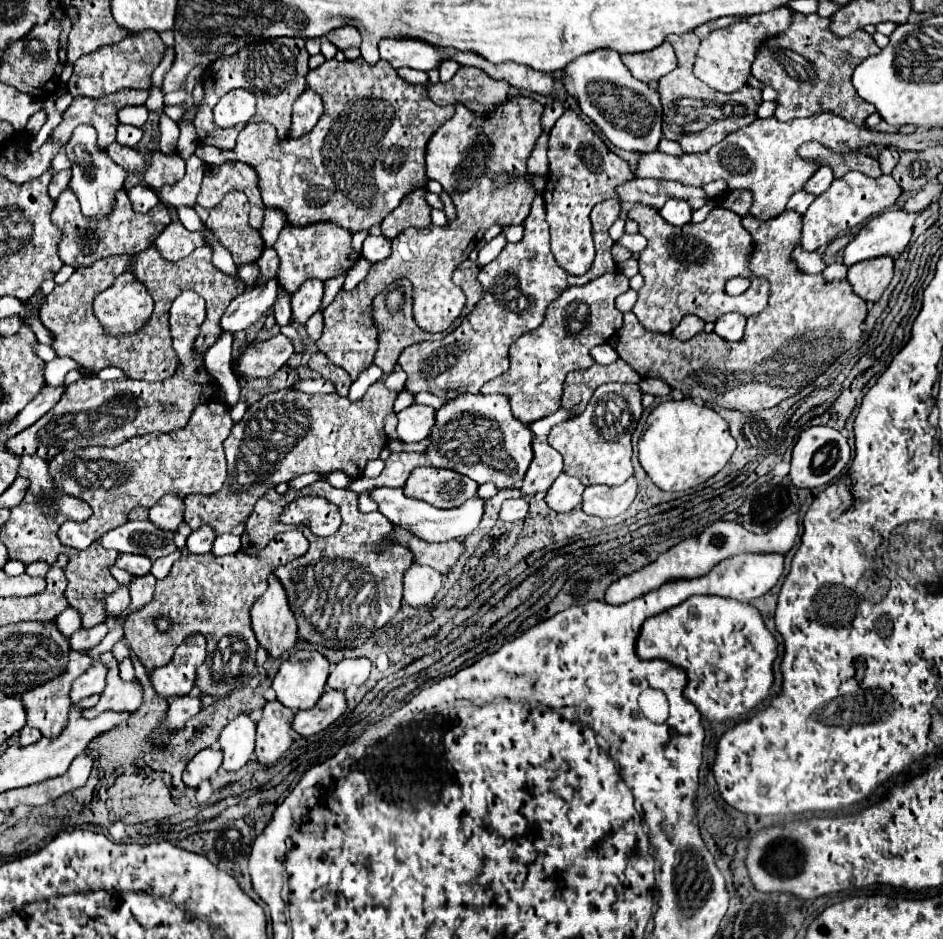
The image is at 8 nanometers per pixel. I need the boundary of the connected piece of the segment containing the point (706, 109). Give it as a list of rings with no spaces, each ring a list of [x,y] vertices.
[[[688,31],[682,35],[670,35],[668,43],[673,46],[676,59],[678,59],[678,67],[664,75],[658,81],[658,93],[662,99],[662,107],[664,107],[664,121],[662,121],[662,133],[666,139],[674,139],[680,143],[682,151],[688,153],[706,153],[710,147],[714,147],[716,143],[720,143],[728,133],[738,131],[746,125],[750,125],[752,121],[758,119],[756,109],[762,103],[762,91],[746,85],[740,91],[734,91],[734,109],[730,111],[730,115],[718,113],[712,105],[716,105],[718,101],[718,93],[712,91],[710,87],[706,87],[693,73],[694,55],[698,51],[698,43],[700,39]]]

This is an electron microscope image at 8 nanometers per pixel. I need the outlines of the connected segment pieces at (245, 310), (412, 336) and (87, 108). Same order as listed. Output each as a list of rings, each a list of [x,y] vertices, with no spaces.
[[[276,279],[268,281],[266,285],[246,289],[242,295],[238,295],[226,309],[226,313],[220,319],[222,333],[240,333],[246,327],[254,325],[262,315],[266,315],[276,299]]]
[[[406,303],[402,309],[390,313],[386,311],[386,315],[376,313],[378,317],[378,333],[380,333],[380,347],[378,353],[374,357],[374,363],[388,375],[394,371],[400,353],[414,345],[414,343],[422,343],[422,341],[438,341],[442,339],[446,333],[428,333],[422,331],[414,319],[412,319],[412,309]]]
[[[130,89],[130,91],[118,91],[104,97],[76,97],[72,105],[66,109],[62,123],[52,131],[52,139],[58,139],[60,143],[66,143],[70,139],[76,125],[82,123],[94,123],[94,129],[98,131],[98,145],[108,147],[116,141],[116,111],[126,105],[144,105],[148,99],[148,91],[144,89]]]

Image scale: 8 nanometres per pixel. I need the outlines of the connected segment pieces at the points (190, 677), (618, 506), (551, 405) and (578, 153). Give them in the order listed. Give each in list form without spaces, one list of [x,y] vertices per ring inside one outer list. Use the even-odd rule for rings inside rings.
[[[202,635],[188,637],[182,645],[178,645],[178,653],[174,657],[178,659],[150,671],[152,687],[164,699],[182,697],[192,691],[196,667],[206,659],[206,639]]]
[[[630,477],[626,483],[618,487],[606,485],[590,485],[582,495],[582,511],[596,517],[616,517],[624,513],[636,497],[636,479]]]
[[[604,273],[586,285],[574,285],[550,303],[542,325],[524,333],[510,345],[510,369],[482,385],[482,395],[506,395],[512,415],[522,423],[542,419],[560,407],[562,383],[568,371],[594,365],[590,349],[606,343],[620,327],[622,313],[614,307],[614,299],[628,291],[628,279],[622,273]]]
[[[564,111],[564,115],[552,127],[550,145],[548,145],[548,163],[550,163],[550,177],[548,177],[548,185],[542,197],[546,203],[546,221],[552,233],[552,253],[556,261],[560,263],[560,267],[564,267],[568,273],[582,275],[592,265],[595,258],[592,223],[588,215],[596,203],[604,199],[618,199],[616,187],[634,179],[634,173],[630,171],[628,163],[620,159],[616,153],[612,153],[590,127],[584,127],[584,121],[574,111]]]

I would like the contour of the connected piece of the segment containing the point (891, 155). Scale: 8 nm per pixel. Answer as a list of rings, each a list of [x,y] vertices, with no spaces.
[[[894,147],[882,149],[880,155],[878,155],[878,163],[880,163],[882,173],[892,173],[892,169],[894,169],[896,163],[898,163],[898,151],[896,151]]]

